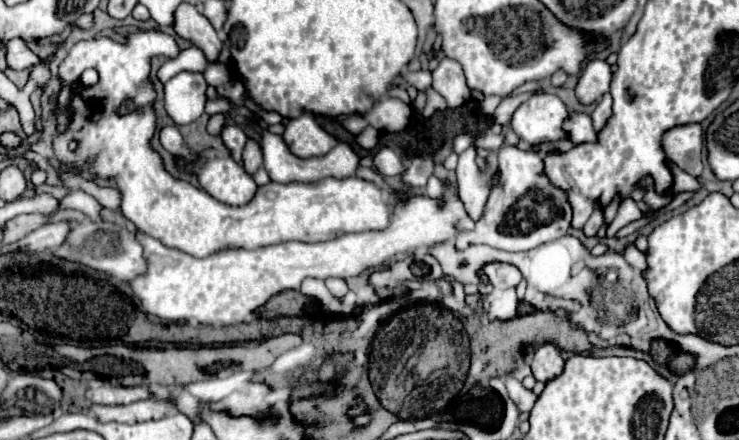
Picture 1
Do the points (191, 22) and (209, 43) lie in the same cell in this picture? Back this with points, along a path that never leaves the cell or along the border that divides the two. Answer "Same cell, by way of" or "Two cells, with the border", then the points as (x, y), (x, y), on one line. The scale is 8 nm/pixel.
Same cell, by way of (196, 35)

